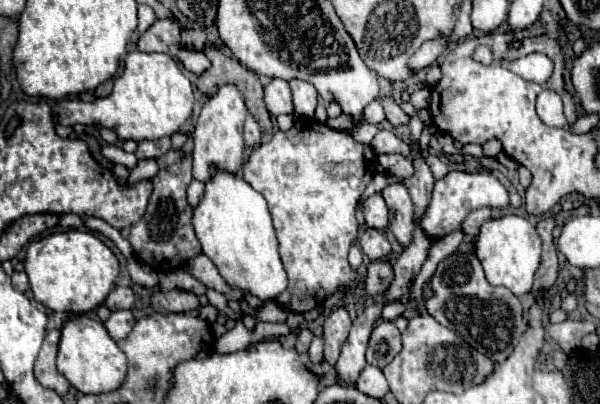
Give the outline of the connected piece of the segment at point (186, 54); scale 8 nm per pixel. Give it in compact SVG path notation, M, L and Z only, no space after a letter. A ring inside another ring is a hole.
M181 48L173 58L175 58L175 62L179 62L185 70L193 72L195 76L203 74L211 66L211 62L205 58L203 52L195 52L195 50L187 50L187 48Z

